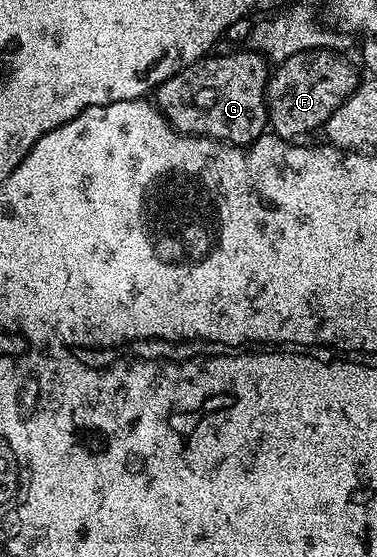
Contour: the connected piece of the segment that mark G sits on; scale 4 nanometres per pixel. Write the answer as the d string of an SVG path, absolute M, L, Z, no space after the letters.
M229 51L233 52L227 52L224 56L208 54L202 60L185 66L185 70L155 89L153 103L177 131L187 136L208 136L211 140L246 146L264 135L269 128L269 60L257 51Z

